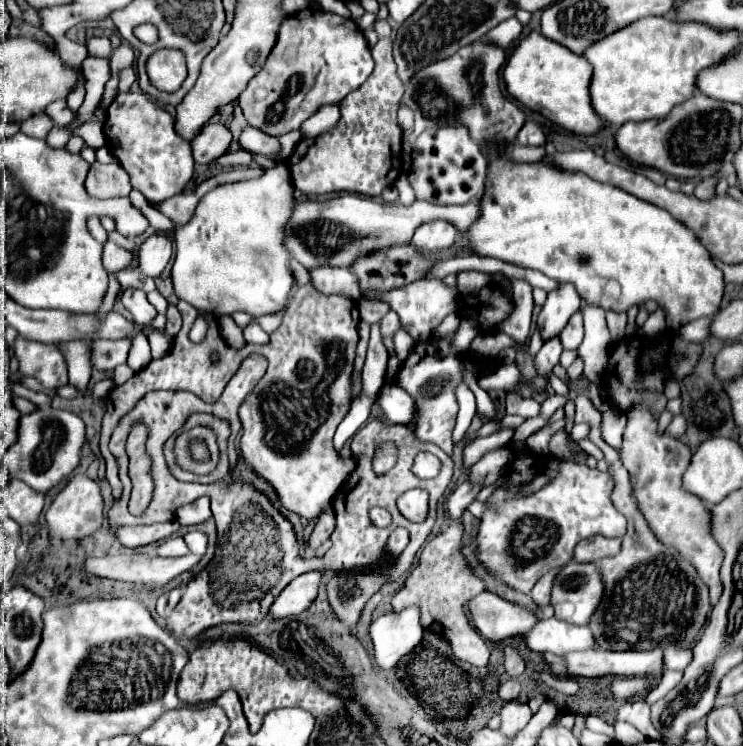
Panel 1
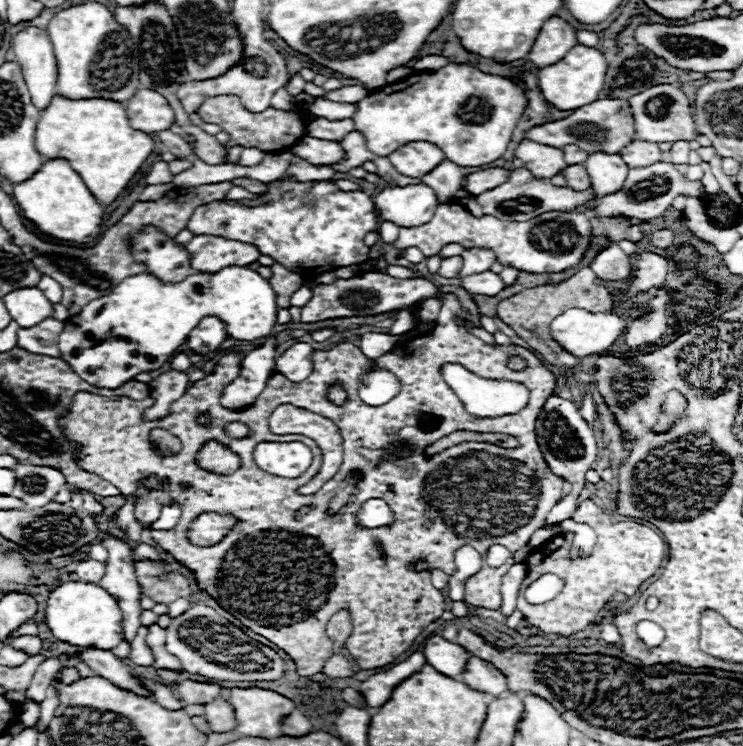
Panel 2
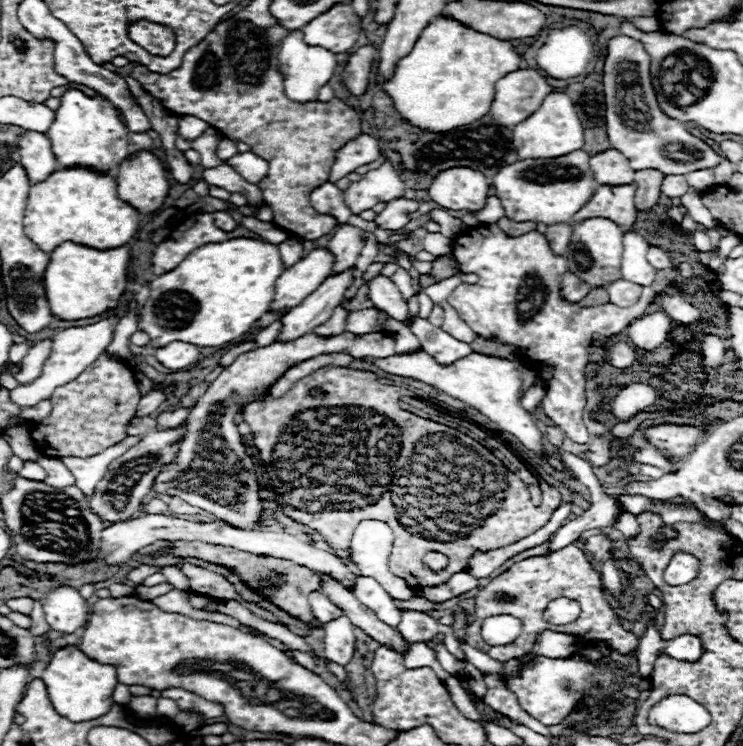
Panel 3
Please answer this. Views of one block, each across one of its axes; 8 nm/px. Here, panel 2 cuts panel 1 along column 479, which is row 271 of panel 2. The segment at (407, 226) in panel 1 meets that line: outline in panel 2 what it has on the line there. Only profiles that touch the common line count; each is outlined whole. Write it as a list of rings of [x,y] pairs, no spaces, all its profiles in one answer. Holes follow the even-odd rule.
[[[210,234],[194,236],[186,248],[192,254],[192,268],[196,272],[218,272],[228,266],[248,266],[260,256],[260,252],[250,244],[238,244]]]

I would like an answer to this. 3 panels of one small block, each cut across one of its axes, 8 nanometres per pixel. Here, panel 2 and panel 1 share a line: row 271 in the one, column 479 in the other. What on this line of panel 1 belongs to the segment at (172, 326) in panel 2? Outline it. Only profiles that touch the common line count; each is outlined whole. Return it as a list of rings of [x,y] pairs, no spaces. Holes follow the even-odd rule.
[[[488,150],[488,156],[490,172],[482,198],[484,214],[472,226],[472,242],[454,242],[454,246],[472,246],[480,256],[538,270],[560,284],[574,284],[582,300],[604,310],[626,312],[632,306],[654,300],[664,310],[670,332],[692,320],[712,318],[720,310],[726,286],[722,270],[716,268],[700,238],[668,210],[620,188],[594,182],[584,174],[564,174],[554,166],[544,166],[544,162],[512,164],[506,154],[496,154],[496,150]]]

